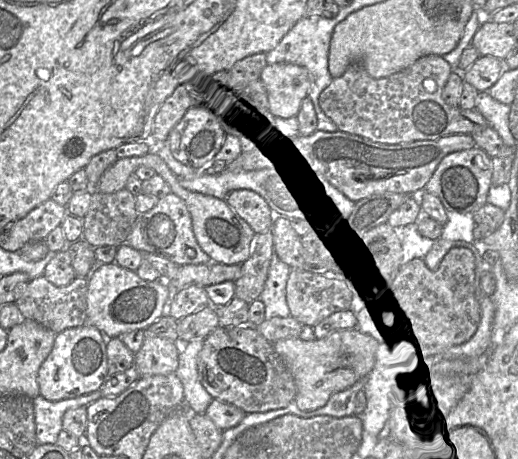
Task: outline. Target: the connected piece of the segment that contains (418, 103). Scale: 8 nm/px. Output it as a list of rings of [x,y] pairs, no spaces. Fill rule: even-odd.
[[[427,55],[398,73],[375,79],[359,61],[355,61],[341,77],[333,78],[320,94],[319,103],[340,131],[390,145],[471,134],[489,126],[476,109],[452,107],[443,100],[442,90],[452,72],[442,56]]]

